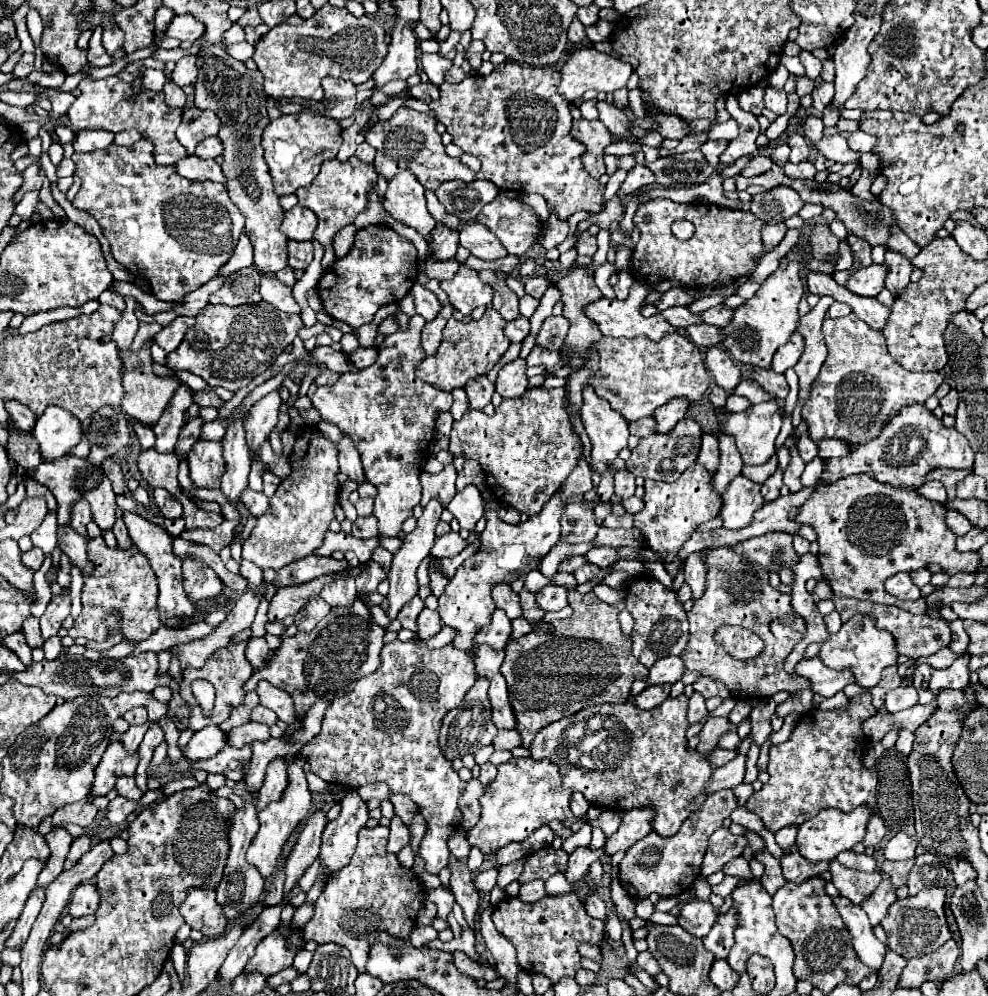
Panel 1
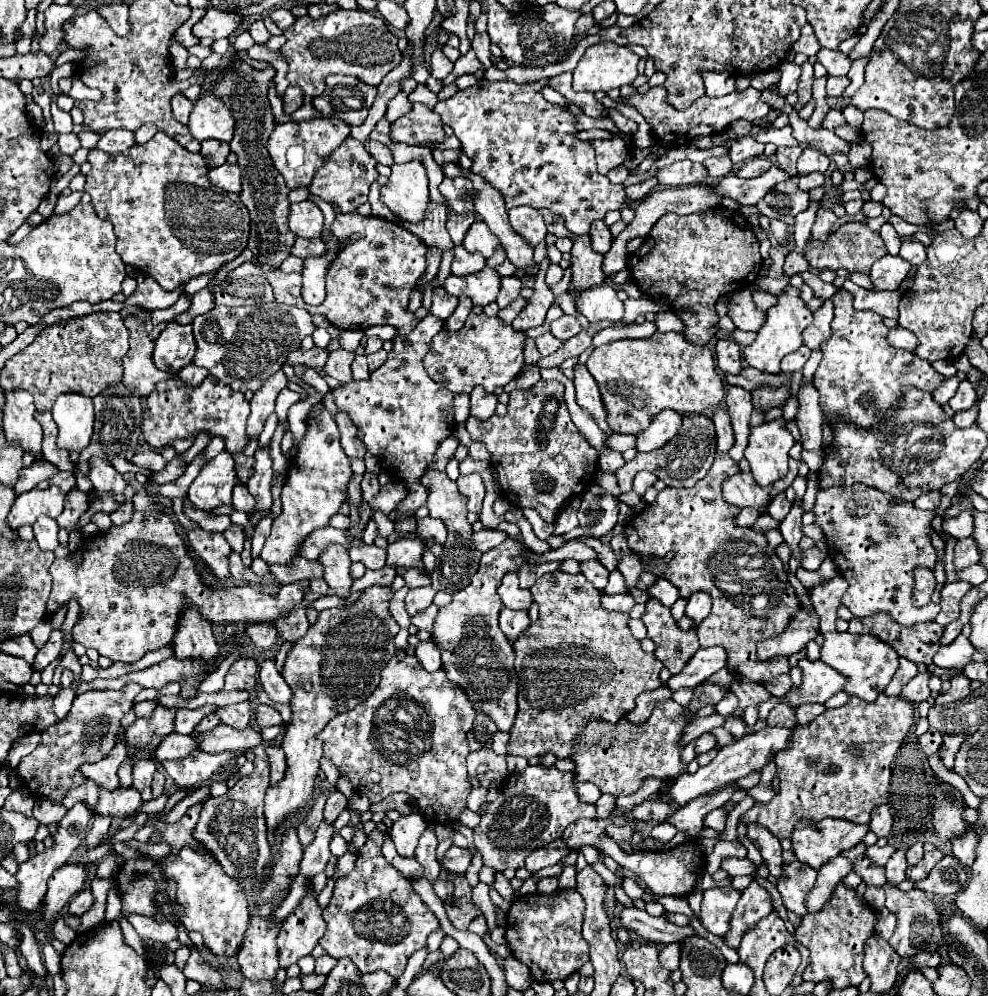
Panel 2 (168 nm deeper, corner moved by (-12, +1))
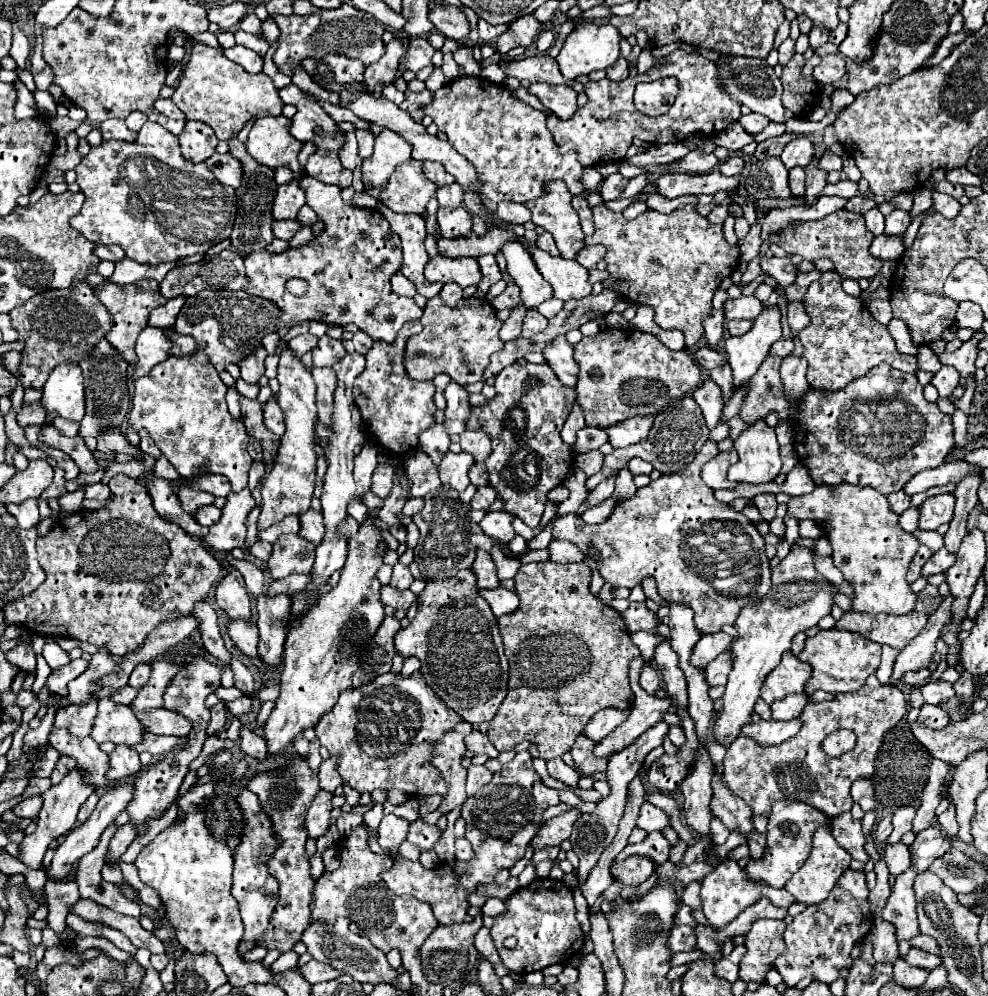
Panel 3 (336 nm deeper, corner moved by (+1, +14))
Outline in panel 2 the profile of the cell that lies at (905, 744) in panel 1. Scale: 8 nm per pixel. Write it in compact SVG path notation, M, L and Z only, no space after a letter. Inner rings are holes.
M927 731L927 733L923 733L919 737L919 745L921 745L921 749L923 749L925 755L933 755L939 749L941 741L943 739L941 739L941 733L939 731Z

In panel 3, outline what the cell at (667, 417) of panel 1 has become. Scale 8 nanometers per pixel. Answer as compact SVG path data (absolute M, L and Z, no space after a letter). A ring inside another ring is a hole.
M634 416L622 424L610 426L604 432L608 434L608 442L612 448L624 448L624 446L632 446L638 440L644 440L644 436L648 436L650 428L652 428L652 416L642 418L642 416Z

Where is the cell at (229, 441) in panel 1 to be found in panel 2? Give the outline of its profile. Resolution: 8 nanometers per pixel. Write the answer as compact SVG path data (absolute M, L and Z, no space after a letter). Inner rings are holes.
M277 371L269 377L263 387L251 399L251 415L247 419L247 439L257 439L263 431L265 419L275 411L275 399L281 389L287 387L287 377L283 371Z

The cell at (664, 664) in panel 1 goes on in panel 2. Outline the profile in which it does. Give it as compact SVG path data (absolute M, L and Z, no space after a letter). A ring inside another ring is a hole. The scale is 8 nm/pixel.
M709 647L709 649L699 649L689 663L685 665L685 669L677 675L671 675L669 679L669 689L677 691L681 687L691 687L695 689L699 683L703 683L707 677L711 677L713 673L717 673L719 669L725 667L725 651L721 647Z

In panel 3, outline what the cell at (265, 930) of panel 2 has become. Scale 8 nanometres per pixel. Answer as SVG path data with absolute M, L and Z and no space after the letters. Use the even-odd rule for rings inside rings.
M242 788L238 798L238 808L244 816L244 832L240 836L240 844L236 846L236 852L234 852L234 884L232 884L232 896L236 898L238 902L238 908L240 908L240 916L242 916L242 922L244 922L244 938L240 942L240 952L246 952L246 950L252 950L254 948L254 940L262 936L264 928L268 926L268 918L276 906L276 900L278 900L278 884L276 884L276 878L268 874L268 868L266 868L266 862L272 858L278 842L274 838L274 830L272 830L272 822L270 818L262 812L260 808L260 802L258 802L258 796L252 794L250 790Z

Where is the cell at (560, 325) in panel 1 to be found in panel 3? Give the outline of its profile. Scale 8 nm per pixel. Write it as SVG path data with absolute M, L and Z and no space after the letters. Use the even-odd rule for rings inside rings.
M552 298L552 300L544 302L544 304L540 304L540 306L538 306L538 310L542 312L542 316L544 316L544 318L548 318L548 320L550 320L550 318L554 318L554 316L560 312L562 304L564 304L562 300L556 300L556 298Z

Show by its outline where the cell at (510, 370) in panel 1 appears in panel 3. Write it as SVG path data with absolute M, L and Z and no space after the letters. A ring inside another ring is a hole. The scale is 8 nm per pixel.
M524 306L514 308L514 310L510 312L510 316L506 318L506 322L502 324L502 328L500 328L500 340L506 342L506 340L512 340L512 338L520 336L524 316L526 316L526 308L524 308Z

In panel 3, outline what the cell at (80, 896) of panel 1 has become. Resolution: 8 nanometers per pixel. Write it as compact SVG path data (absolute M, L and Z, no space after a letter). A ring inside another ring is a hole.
M48 880L44 890L46 890L46 898L48 898L48 926L56 934L62 934L66 930L64 918L70 914L70 908L80 900L78 884L74 880L56 882L56 884L52 884L52 880Z

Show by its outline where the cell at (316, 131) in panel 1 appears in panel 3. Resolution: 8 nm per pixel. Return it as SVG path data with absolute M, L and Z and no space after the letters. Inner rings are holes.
M266 116L252 124L252 130L248 134L246 150L248 154L264 166L278 168L288 166L294 172L294 178L304 178L302 166L298 162L298 152L302 148L302 142L292 138L290 120L284 116Z

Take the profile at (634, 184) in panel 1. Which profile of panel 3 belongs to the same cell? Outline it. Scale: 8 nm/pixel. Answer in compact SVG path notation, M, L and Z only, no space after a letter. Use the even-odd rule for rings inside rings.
M618 172L612 174L612 176L608 176L608 178L602 182L602 186L600 186L600 196L602 196L602 200L608 202L608 200L620 198L620 194L622 194L622 190L624 190L626 184L628 184L628 180L626 180L624 176L620 176Z

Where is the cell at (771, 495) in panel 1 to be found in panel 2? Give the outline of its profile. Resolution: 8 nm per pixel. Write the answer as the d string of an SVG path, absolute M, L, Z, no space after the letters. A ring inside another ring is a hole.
M777 493L777 497L773 497L773 501L771 501L767 513L769 513L773 519L783 521L785 515L789 513L789 509L791 509L791 501L787 501L785 493Z

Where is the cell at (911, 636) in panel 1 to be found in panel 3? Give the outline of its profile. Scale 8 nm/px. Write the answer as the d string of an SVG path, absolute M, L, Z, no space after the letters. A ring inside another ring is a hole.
M846 612L838 622L836 630L850 630L866 640L876 642L880 646L890 648L906 648L918 632L924 628L928 616L924 612L908 612L902 616L892 614L860 614L860 612Z

